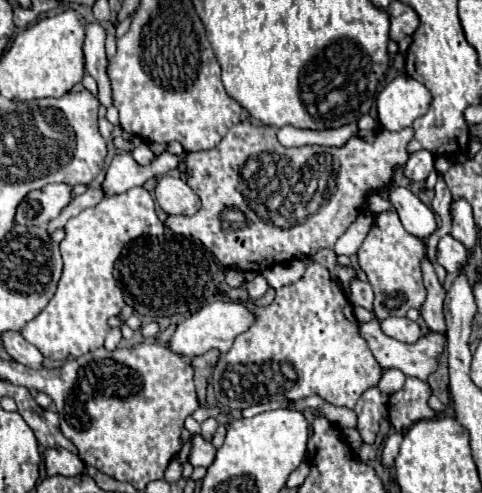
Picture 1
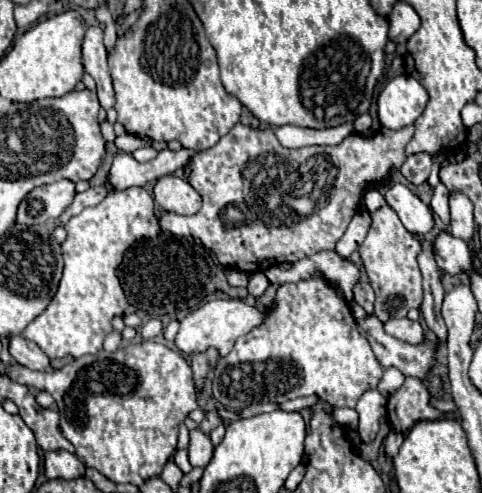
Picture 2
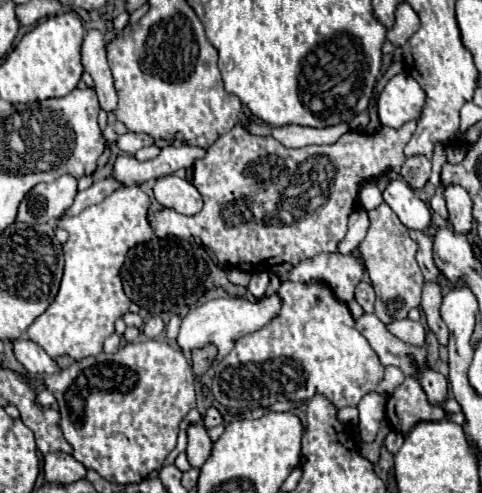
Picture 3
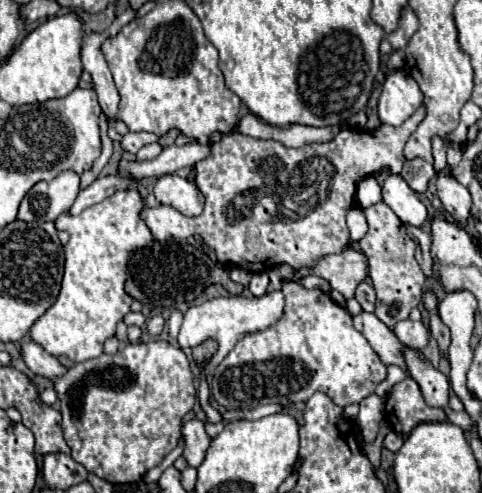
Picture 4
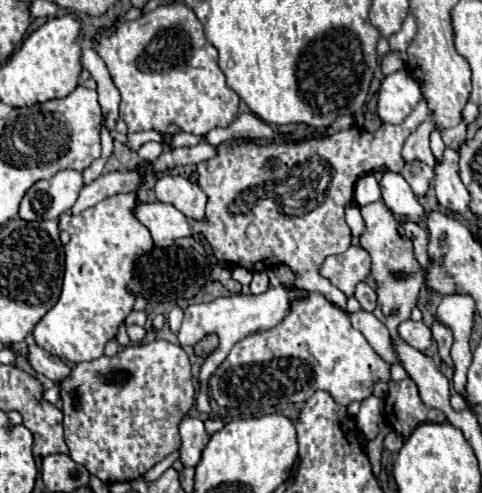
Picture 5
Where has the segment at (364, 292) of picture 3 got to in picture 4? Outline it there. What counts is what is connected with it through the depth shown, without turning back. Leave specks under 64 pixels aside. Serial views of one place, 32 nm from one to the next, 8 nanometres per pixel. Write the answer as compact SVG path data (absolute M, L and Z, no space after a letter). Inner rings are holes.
M360 282L356 288L356 300L360 302L364 312L374 312L374 302L376 302L376 294L374 288L366 282Z

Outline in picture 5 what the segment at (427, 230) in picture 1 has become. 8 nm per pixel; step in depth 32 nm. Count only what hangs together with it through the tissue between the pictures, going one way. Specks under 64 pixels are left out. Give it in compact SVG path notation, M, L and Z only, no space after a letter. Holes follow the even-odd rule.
M384 172L382 180L380 180L380 188L382 188L382 200L384 204L398 216L402 216L408 222L418 224L420 220L424 220L426 212L424 206L418 202L418 198L414 196L412 188L408 186L408 182L396 174L396 172Z

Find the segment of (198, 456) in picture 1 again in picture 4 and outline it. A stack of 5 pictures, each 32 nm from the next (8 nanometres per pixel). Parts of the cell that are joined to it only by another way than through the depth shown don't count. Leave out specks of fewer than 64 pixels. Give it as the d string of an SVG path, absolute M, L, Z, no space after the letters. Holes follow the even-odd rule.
M190 420L182 426L182 434L186 438L186 448L184 448L184 458L190 466L198 468L206 456L206 450L210 446L210 436L204 430L202 420Z

